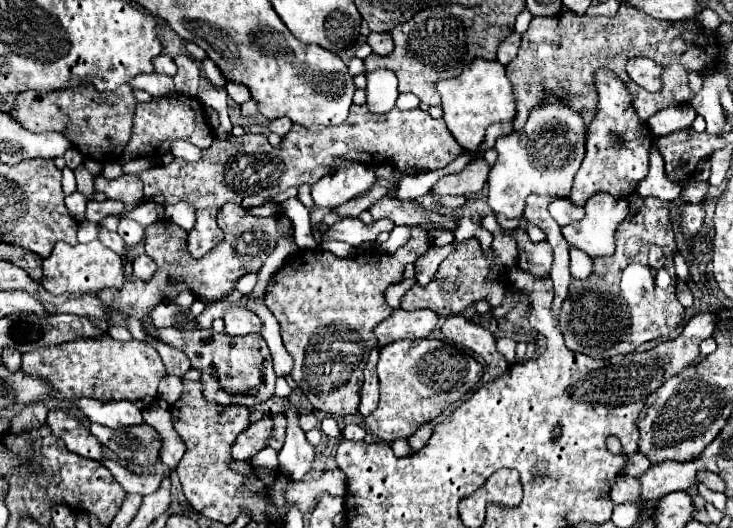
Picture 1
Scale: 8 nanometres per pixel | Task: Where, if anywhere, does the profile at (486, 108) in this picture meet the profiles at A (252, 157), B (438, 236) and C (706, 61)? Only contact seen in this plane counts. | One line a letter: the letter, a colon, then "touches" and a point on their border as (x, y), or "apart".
A: touches (452, 136)
B: apart
C: touches (512, 91)

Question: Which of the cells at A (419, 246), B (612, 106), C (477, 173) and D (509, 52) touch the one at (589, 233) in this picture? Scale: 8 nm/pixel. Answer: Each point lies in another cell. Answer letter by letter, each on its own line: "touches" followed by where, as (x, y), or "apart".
A: apart
B: touches (606, 193)
C: apart
D: apart

